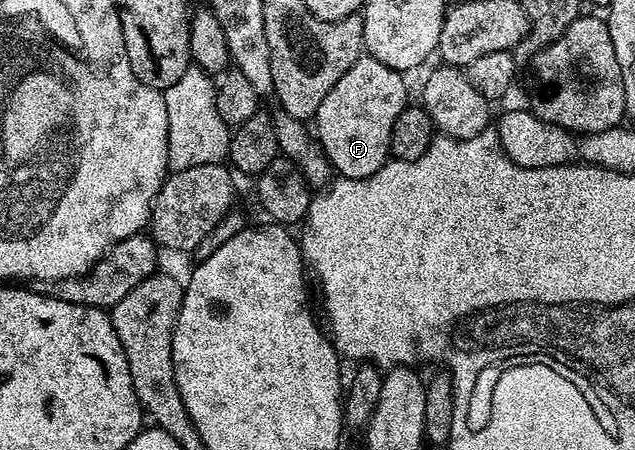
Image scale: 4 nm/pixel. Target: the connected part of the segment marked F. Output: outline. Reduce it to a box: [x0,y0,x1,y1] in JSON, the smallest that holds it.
[314,54,410,180]

